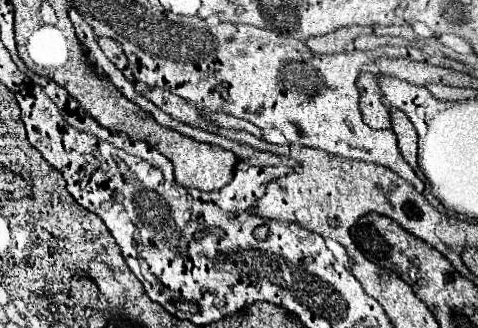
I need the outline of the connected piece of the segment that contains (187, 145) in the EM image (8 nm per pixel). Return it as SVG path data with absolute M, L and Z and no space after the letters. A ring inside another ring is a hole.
M133 104L133 118L129 118L129 122L125 122L125 126L121 126L121 132L125 132L131 138L133 138L133 134L137 134L137 140L147 142L149 146L157 148L165 158L169 158L175 168L175 182L187 190L197 188L203 192L213 192L213 190L219 190L225 184L229 184L229 180L233 178L233 168L237 164L237 156L233 152L223 150L221 146L197 142L171 128L165 128L165 126L157 124L155 118L149 112L141 110L137 104Z

